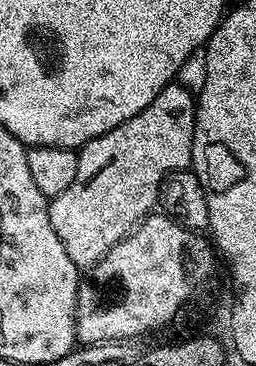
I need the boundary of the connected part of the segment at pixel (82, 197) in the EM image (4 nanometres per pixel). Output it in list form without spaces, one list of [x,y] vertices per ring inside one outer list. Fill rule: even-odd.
[[[172,82],[141,110],[141,114],[133,114],[121,126],[93,138],[88,144],[78,149],[79,161],[77,174],[73,183],[64,192],[50,197],[47,205],[49,222],[53,222],[53,231],[61,238],[61,246],[65,246],[65,254],[73,258],[80,270],[89,270],[117,242],[130,236],[148,216],[156,211],[155,204],[160,203],[159,187],[170,172],[181,172],[191,168],[193,154],[193,134],[195,133],[195,101],[196,97],[185,90],[177,82]]]

